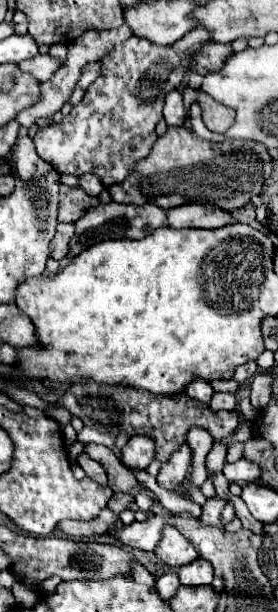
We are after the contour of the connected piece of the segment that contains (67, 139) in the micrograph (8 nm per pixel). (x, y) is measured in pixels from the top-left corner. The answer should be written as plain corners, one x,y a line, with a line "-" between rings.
193,28
189,34
185,34
185,38
177,40
175,44
169,44
169,46
159,46
159,44
153,44
153,42
137,38
137,36
131,36
129,40
117,44
111,52
107,52
99,60
101,76
85,90
85,96
81,98
81,102
75,104
73,110
59,124
41,128
35,134
33,142
37,146
39,156
60,173
66,172
81,176
81,174
93,170
93,174
99,176
99,180
103,182
105,188
123,182
133,172
135,164
151,152
155,140
159,138
155,132
155,126
163,118
165,96
171,90
179,88
183,74
187,72
187,64
189,64
191,56
205,42
209,42
209,34
205,32
205,28

